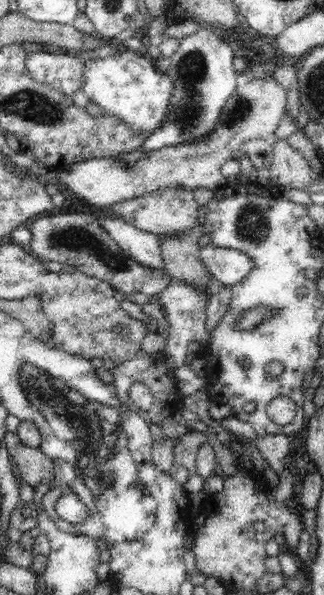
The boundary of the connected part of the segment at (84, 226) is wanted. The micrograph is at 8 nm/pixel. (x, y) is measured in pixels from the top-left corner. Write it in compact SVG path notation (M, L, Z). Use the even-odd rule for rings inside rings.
M60 213L39 217L27 225L32 232L32 239L26 247L34 256L43 262L56 261L62 265L70 265L90 277L95 277L109 283L116 291L128 295L130 293L144 293L154 299L162 293L170 283L176 279L169 276L167 269L149 269L143 267L125 251L110 234L102 231L96 216L81 213Z

